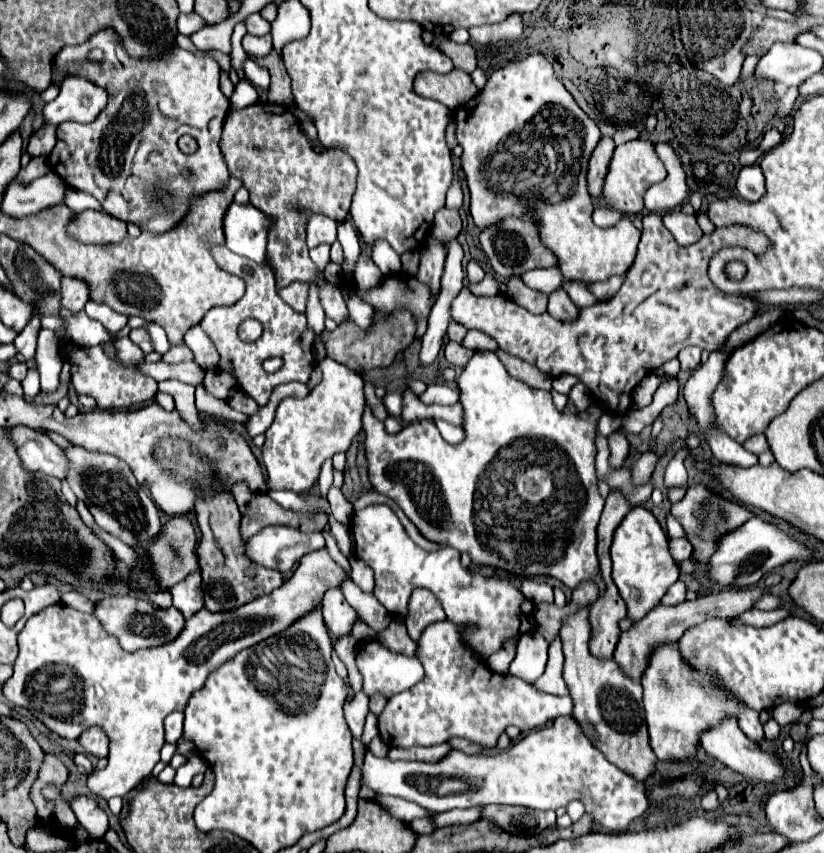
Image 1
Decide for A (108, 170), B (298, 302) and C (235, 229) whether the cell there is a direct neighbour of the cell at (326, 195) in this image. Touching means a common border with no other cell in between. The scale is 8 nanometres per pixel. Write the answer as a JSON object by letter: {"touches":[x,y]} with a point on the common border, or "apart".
{"A":{"touches":[220,147]},"B":{"touches":[293,282]},"C":{"touches":[268,229]}}

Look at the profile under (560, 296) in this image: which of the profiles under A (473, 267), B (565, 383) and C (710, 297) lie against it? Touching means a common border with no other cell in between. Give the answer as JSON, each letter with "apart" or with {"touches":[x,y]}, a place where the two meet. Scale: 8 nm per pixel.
{"A":"apart","B":"apart","C":{"touches":[563,320]}}

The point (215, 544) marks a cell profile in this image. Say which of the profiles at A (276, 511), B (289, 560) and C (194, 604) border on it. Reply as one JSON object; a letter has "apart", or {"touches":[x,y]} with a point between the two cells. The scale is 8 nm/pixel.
{"A":{"touches":[240,516]},"B":{"touches":[260,563]},"C":{"touches":[201,586]}}

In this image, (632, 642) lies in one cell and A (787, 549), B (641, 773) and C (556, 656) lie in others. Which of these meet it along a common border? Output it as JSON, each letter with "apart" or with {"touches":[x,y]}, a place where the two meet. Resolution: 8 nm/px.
{"A":{"touches":[735,587]},"B":{"touches":[623,670]},"C":"apart"}

